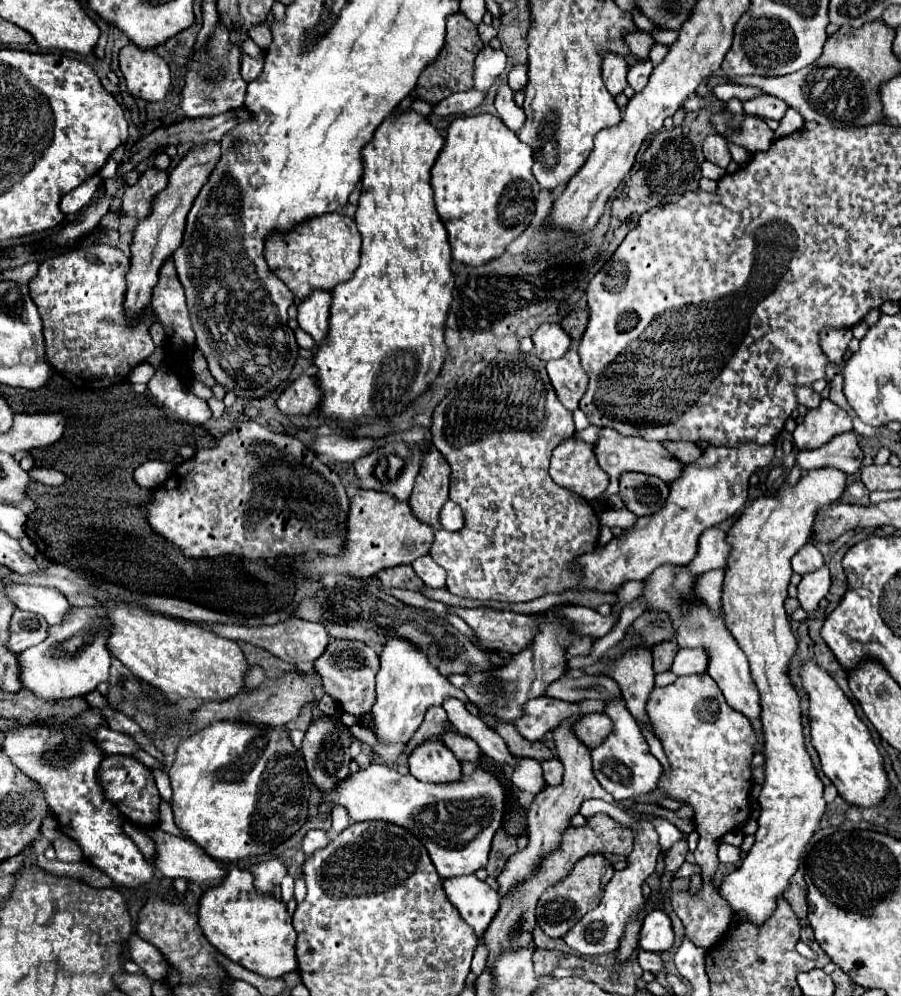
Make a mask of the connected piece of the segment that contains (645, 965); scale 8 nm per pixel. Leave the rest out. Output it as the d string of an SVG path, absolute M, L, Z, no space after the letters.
M641 950L639 952L639 964L641 964L643 970L649 970L653 974L657 974L659 970L663 970L663 960L661 960L661 956L657 952L645 952L645 950Z

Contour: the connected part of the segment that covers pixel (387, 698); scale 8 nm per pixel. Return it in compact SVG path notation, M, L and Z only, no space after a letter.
M387 638L381 652L381 670L377 674L377 702L371 710L373 730L381 740L381 746L373 750L393 766L397 756L403 752L403 746L421 726L427 708L441 706L443 700L451 696L465 702L465 694L459 688L451 686L451 682L439 674L439 670L435 670L423 650L419 650L413 642L407 642L407 638Z

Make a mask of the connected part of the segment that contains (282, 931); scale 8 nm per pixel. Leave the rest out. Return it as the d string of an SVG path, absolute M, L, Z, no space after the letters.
M228 863L227 867L227 878L219 886L209 888L199 902L199 926L205 938L229 960L263 978L281 978L283 974L297 970L297 934L291 926L287 906L281 900L275 900L275 896L257 894L249 871L233 863Z

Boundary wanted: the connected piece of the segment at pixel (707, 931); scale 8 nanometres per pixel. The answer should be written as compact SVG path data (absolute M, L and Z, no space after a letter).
M703 886L701 896L671 896L673 908L685 926L685 934L693 944L711 948L729 928L731 910L721 896L715 894L713 886Z

